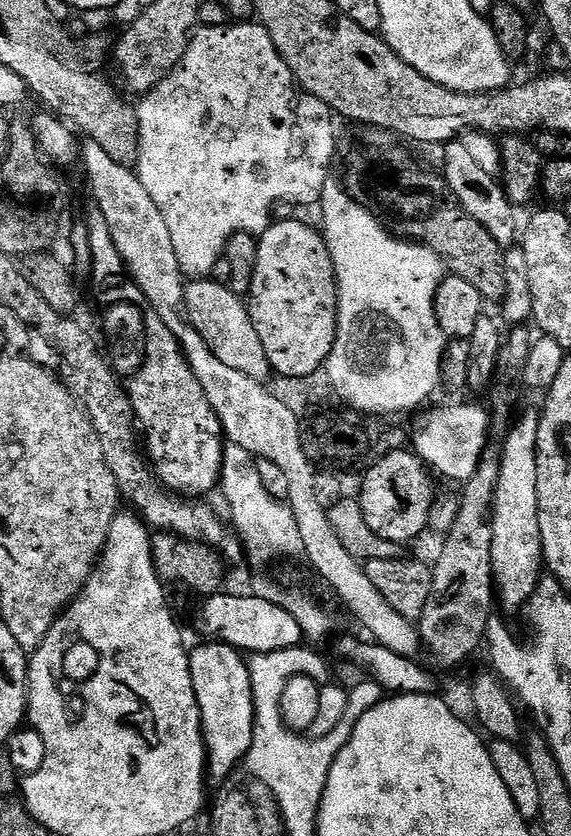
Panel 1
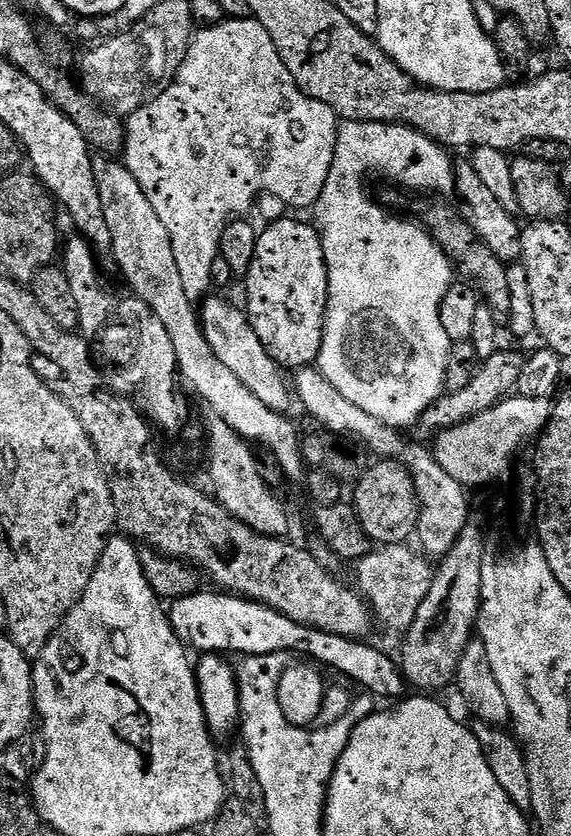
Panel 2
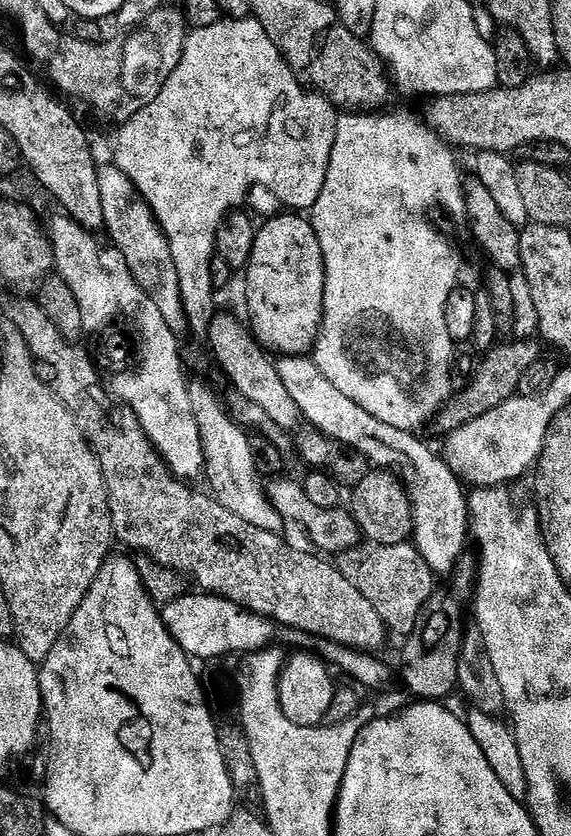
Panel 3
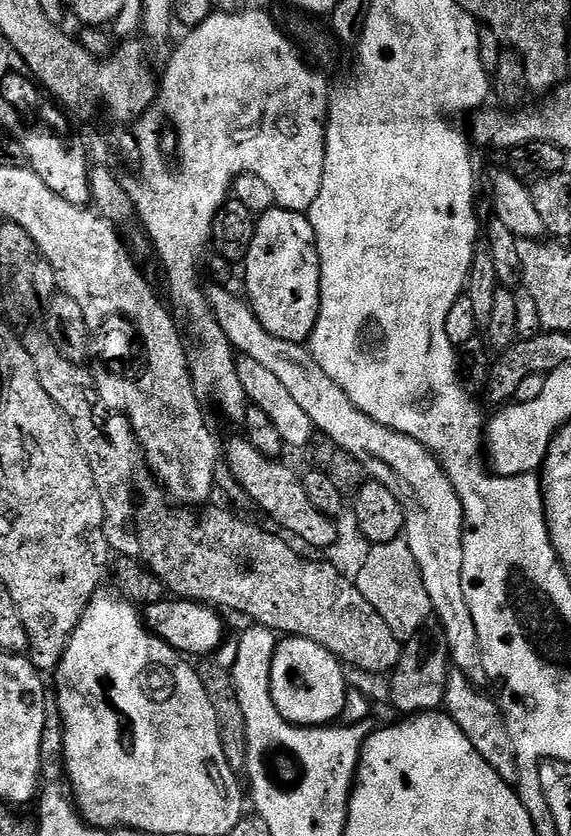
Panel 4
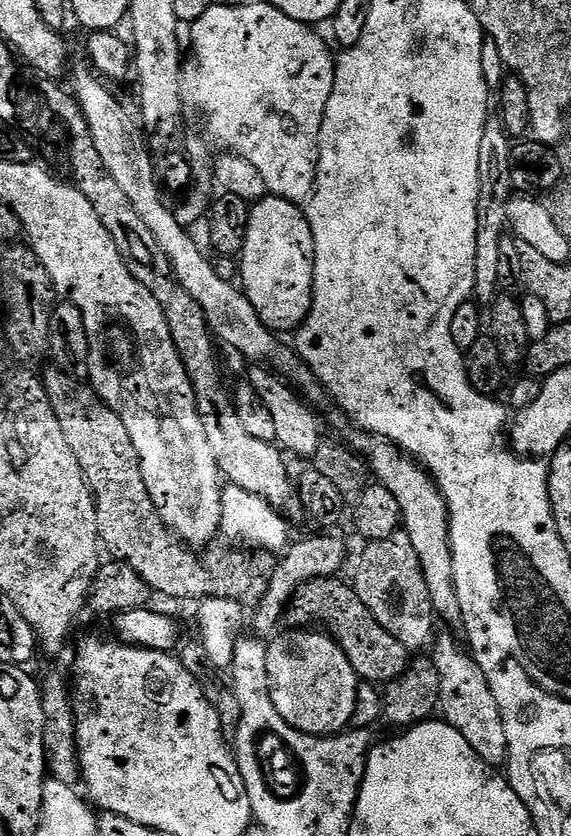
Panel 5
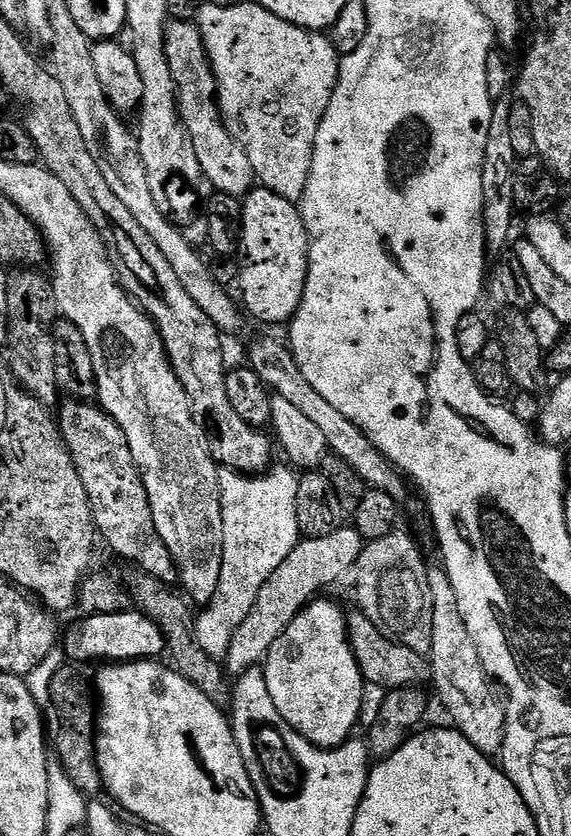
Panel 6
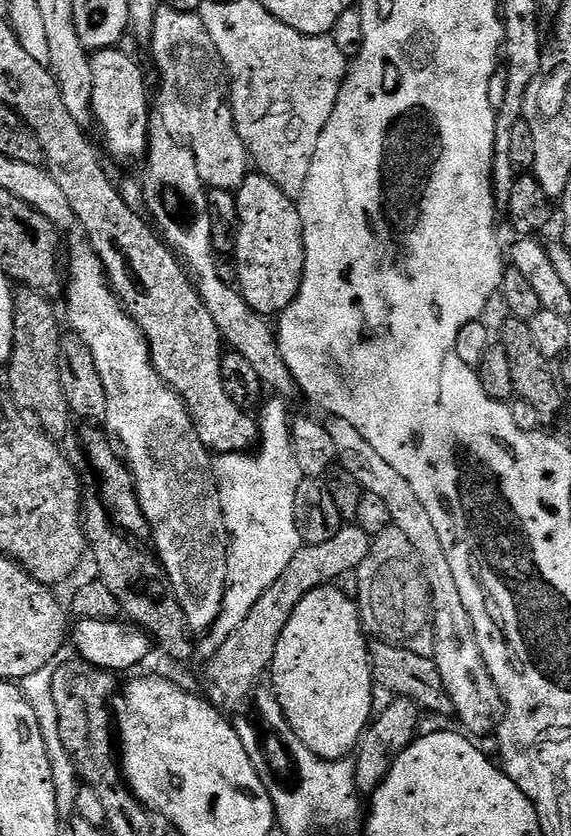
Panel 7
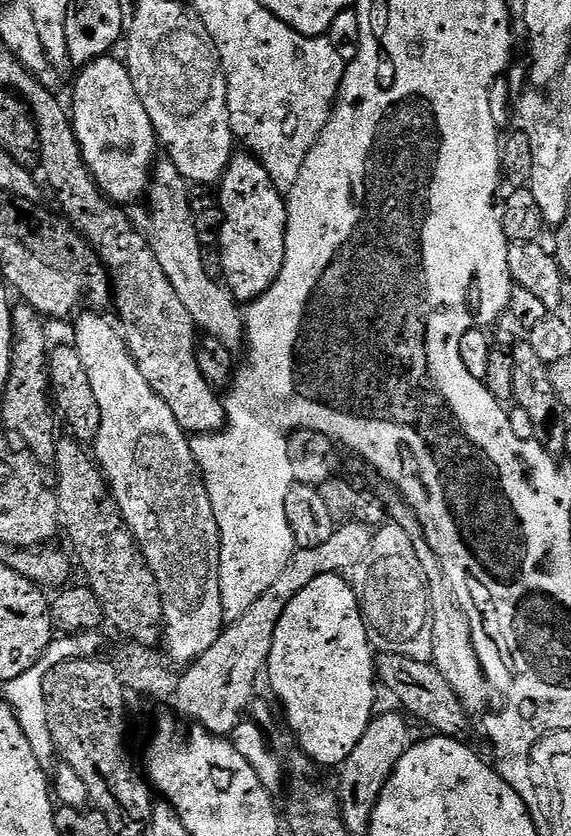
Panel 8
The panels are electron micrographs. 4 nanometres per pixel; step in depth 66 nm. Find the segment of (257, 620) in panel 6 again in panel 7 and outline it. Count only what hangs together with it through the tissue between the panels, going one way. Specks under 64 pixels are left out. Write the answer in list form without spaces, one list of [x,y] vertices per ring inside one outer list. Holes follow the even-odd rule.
[[[355,524],[342,526],[327,542],[303,545],[294,556],[290,565],[283,571],[282,577],[274,582],[270,590],[254,604],[254,609],[238,629],[211,655],[211,662],[206,672],[209,701],[226,712],[238,709],[253,695],[256,682],[271,667],[277,638],[285,629],[286,622],[296,609],[298,602],[316,588],[324,584],[335,583],[338,577],[353,573],[360,568],[369,554],[372,538]]]

